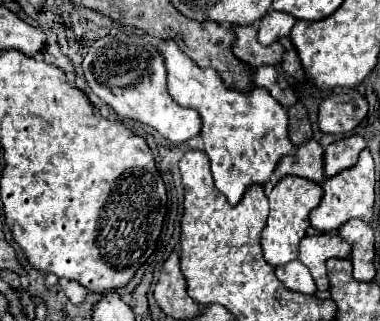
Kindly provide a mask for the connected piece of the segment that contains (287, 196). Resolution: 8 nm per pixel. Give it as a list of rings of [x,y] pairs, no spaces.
[[[283,177],[271,191],[269,203],[271,203],[271,213],[267,219],[267,225],[263,229],[263,253],[265,261],[271,267],[285,265],[289,261],[295,261],[299,257],[299,241],[305,237],[309,229],[309,213],[319,205],[323,197],[321,185],[313,185],[313,181],[301,179],[301,177]]]

